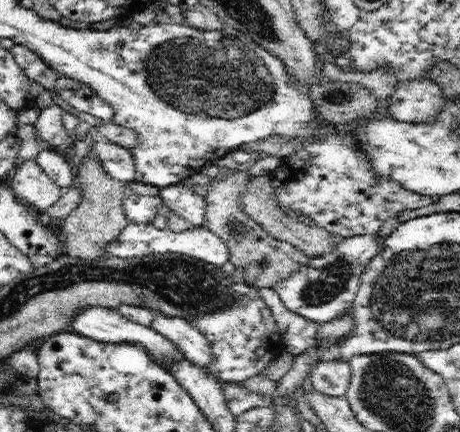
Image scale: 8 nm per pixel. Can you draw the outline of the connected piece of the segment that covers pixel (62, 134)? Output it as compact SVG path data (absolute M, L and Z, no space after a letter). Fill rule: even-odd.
M56 102L44 109L39 109L35 127L40 140L56 148L65 147L71 143L71 134L62 123L64 113L65 110L60 107L60 104L56 105Z

